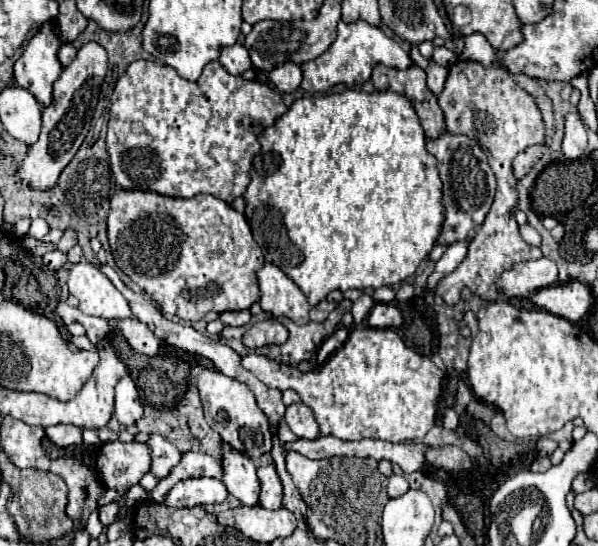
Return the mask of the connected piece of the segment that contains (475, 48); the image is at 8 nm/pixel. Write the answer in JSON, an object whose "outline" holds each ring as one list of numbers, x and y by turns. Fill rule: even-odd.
{"outline":[[478,32,466,36,466,48,460,58,462,60,476,60,484,66,491,66,498,61,491,44]]}

